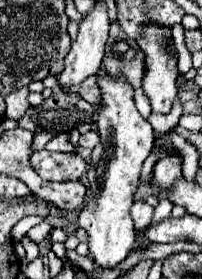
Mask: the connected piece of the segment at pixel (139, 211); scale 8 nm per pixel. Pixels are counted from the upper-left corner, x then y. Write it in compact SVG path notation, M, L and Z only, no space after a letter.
M135 201L133 207L131 207L131 217L133 217L137 229L145 229L145 227L151 223L153 207L147 205L145 201Z

